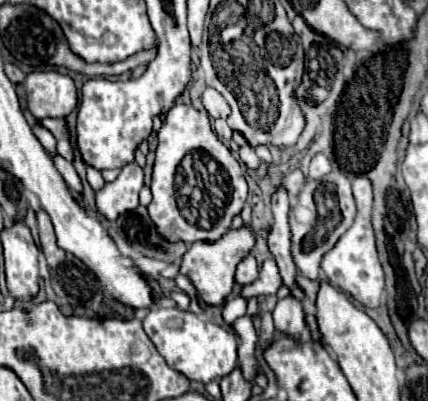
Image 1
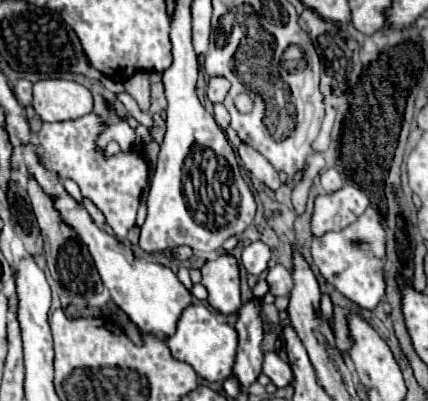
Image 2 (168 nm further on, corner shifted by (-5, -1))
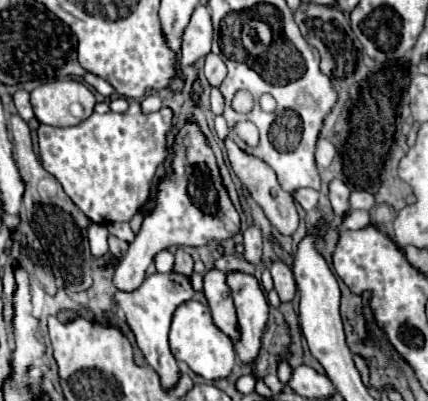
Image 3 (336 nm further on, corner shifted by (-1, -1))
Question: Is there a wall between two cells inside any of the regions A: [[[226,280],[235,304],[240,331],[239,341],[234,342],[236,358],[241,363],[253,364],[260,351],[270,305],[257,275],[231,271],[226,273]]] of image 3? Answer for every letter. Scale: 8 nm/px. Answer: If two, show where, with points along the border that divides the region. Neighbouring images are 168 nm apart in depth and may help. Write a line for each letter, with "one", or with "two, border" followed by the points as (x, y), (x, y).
A: one

